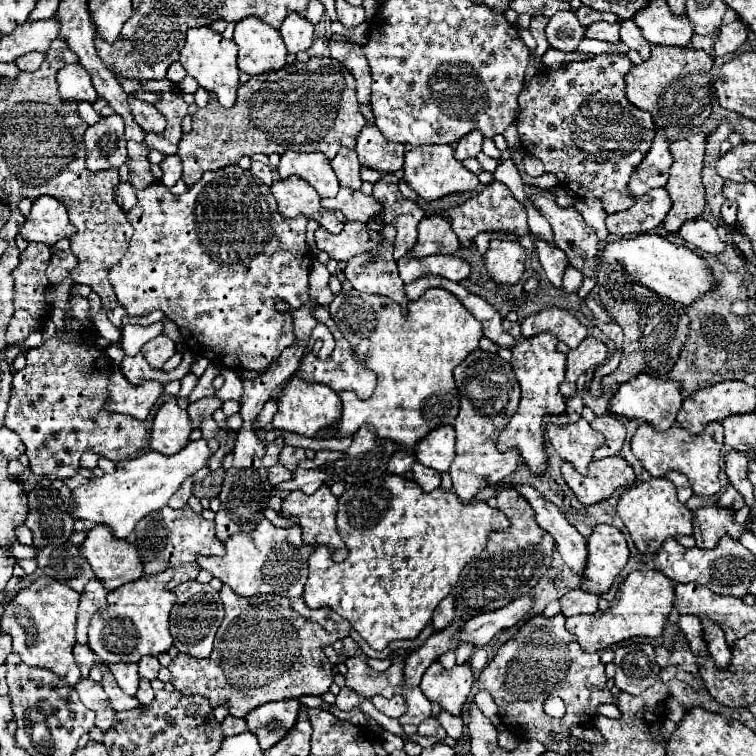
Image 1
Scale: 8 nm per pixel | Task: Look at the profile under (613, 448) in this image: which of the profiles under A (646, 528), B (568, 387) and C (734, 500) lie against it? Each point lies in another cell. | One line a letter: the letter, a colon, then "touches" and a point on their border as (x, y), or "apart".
A: apart
B: apart
C: apart

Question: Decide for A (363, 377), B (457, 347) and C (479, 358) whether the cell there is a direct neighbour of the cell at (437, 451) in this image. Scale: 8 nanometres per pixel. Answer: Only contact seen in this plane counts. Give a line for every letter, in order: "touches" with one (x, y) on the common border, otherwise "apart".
A: apart
B: touches (430, 432)
C: touches (455, 447)

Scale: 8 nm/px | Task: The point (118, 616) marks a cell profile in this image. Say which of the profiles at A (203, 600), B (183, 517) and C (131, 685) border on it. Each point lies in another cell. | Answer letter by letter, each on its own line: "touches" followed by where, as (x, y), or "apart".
A: touches (169, 617)
B: touches (161, 572)
C: touches (123, 661)

